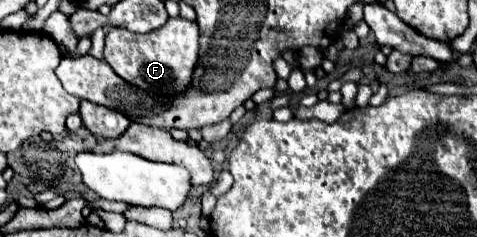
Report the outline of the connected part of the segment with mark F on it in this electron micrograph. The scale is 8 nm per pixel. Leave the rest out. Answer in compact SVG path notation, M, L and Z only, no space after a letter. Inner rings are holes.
M170 17L162 27L138 35L124 27L114 27L106 35L104 59L128 83L150 91L154 95L178 95L192 83L192 73L198 63L200 31L196 21L184 17Z

